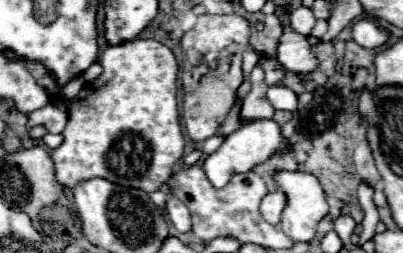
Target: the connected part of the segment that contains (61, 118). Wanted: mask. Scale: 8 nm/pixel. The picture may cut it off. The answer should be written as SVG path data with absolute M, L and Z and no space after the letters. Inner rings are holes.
M47 104L45 108L39 108L39 110L29 114L27 128L33 128L37 124L45 126L53 134L59 134L63 130L63 126L67 124L67 112L57 108L57 106L53 106L53 104Z

